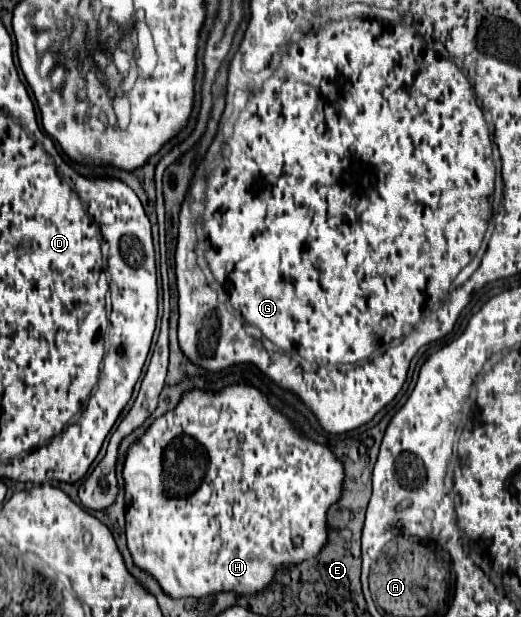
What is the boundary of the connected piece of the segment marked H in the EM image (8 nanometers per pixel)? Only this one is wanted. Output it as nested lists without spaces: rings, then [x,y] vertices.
[[[240,379],[238,383],[232,383],[214,393],[210,389],[198,389],[198,387],[186,391],[180,403],[176,405],[176,409],[154,419],[152,425],[146,429],[146,433],[128,447],[124,469],[122,469],[122,479],[124,479],[124,491],[126,491],[124,493],[126,543],[128,543],[128,551],[132,555],[134,565],[146,571],[148,575],[152,575],[168,597],[202,599],[214,593],[228,593],[228,591],[234,591],[236,595],[262,593],[264,589],[268,589],[268,585],[272,587],[276,583],[276,571],[284,567],[300,565],[316,557],[328,545],[328,511],[342,497],[344,463],[326,445],[320,445],[314,439],[306,437],[296,427],[296,423],[288,415],[272,407],[268,397],[260,389],[250,385],[248,379]]]

